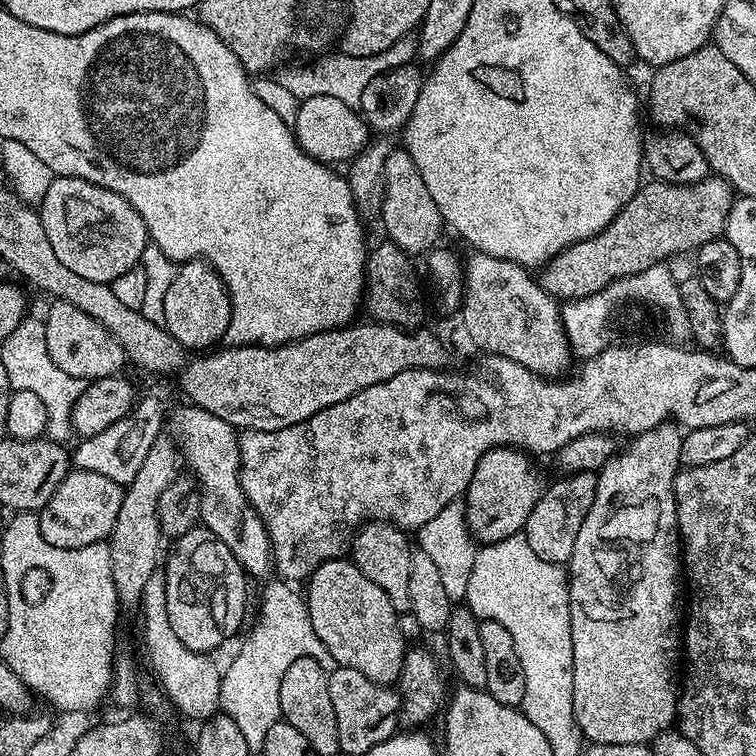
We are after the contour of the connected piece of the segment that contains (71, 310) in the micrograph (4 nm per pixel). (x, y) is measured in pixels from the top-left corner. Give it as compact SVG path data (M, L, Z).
M53 299L48 308L48 316L43 317L46 330L46 350L50 350L50 358L66 374L74 378L91 382L107 376L118 376L125 371L126 357L122 346L90 314L78 310L78 306L70 306L70 302Z

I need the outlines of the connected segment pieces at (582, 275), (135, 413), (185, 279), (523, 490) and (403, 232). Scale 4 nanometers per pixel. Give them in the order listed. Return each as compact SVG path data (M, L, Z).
M709 174L697 184L651 183L641 186L599 235L572 244L543 265L538 279L551 296L560 302L586 298L615 280L646 272L654 262L667 261L667 256L692 252L724 236L734 191L721 176Z
M148 396L133 407L126 418L114 422L114 426L106 426L102 434L85 436L79 441L80 445L70 452L70 464L73 469L85 468L98 474L106 474L106 478L127 482L138 474L142 462L146 462L146 454L154 446L156 440L161 439L162 429L166 424L166 408L156 396Z
M201 259L186 260L177 267L174 282L166 290L165 309L162 326L185 350L208 350L224 340L232 317L232 297L210 264Z
M492 448L474 466L472 481L468 484L468 490L463 495L464 517L468 520L468 529L472 532L472 539L481 545L502 542L502 538L519 536L523 533L526 522L530 518L530 510L538 502L542 491L540 476L532 465L533 457L519 448Z
M403 150L389 151L384 167L384 201L380 204L379 219L384 219L384 228L388 231L387 239L396 244L403 252L409 254L427 254L437 247L440 231L446 225L438 206L434 206L434 198L430 198L430 190L426 190L426 182L422 182L422 174L418 174L418 166Z

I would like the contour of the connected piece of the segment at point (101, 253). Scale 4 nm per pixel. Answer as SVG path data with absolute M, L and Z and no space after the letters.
M56 176L38 211L58 262L89 282L112 284L114 278L139 265L150 242L146 222L126 198L82 178Z

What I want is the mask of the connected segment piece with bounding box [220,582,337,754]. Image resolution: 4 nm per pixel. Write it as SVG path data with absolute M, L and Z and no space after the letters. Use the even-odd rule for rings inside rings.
M275 582L264 592L264 601L260 604L260 613L256 616L256 625L248 632L248 637L240 644L236 657L223 669L220 678L220 708L223 715L229 716L242 730L246 738L249 753L263 753L266 734L274 722L282 719L278 690L282 690L282 674L298 658L314 658L326 670L337 667L336 660L322 646L322 638L314 634L310 622L305 597L295 592L295 587L284 582Z

